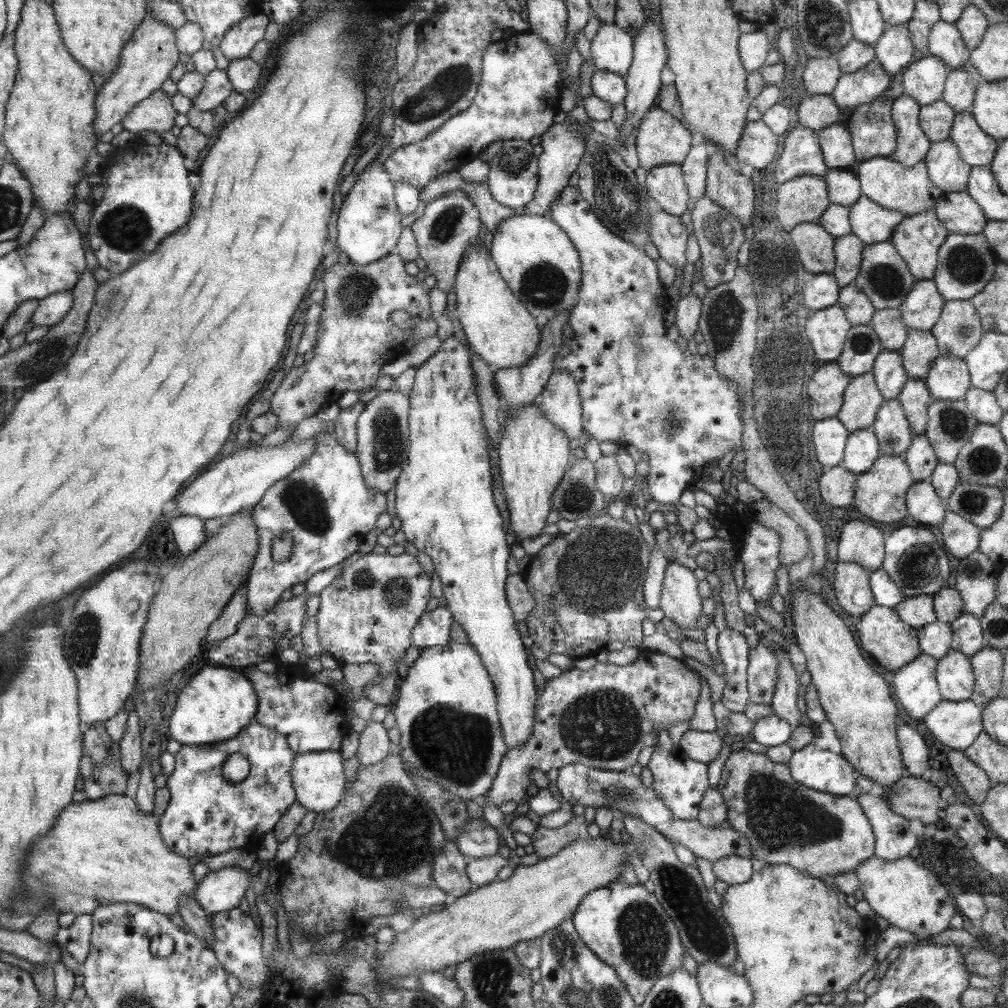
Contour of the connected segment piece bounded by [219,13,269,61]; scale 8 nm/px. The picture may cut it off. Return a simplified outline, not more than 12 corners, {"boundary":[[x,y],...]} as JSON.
{"boundary":[[262,13],[240,20],[219,44],[229,61],[265,39]]}

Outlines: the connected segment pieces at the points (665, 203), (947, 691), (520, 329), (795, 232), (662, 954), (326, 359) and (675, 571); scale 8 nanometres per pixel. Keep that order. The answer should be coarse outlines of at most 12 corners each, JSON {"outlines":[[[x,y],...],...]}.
{"outlines":[[[680,167],[643,173],[657,209],[679,217],[689,193]],[[953,648],[938,661],[943,700],[970,699],[971,659]],[[478,244],[461,258],[455,312],[494,370],[530,362],[537,320]],[[817,223],[790,232],[802,266],[833,274],[834,238]],[[642,883],[591,891],[573,917],[638,1006],[682,967],[679,928]],[[397,252],[322,272],[311,361],[271,397],[282,429],[376,384],[429,294]],[[668,564],[660,610],[696,630],[703,615],[694,570]]]}

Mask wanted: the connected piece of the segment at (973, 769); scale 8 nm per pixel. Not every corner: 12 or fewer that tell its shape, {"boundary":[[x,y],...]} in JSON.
{"boundary":[[948,751],[967,795],[981,805],[993,786],[963,751]]}

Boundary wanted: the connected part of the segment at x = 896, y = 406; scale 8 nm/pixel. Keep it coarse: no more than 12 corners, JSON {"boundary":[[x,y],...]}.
{"boundary":[[898,399],[886,400],[872,429],[880,454],[911,449],[912,430]]}

